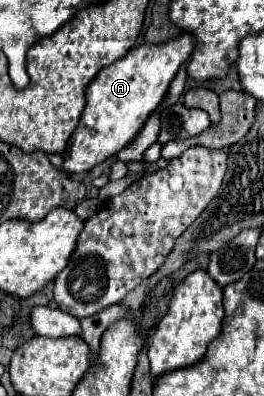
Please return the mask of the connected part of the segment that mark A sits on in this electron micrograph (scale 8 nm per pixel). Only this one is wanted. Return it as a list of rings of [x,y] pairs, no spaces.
[[[184,33],[182,37],[162,45],[142,43],[132,47],[122,59],[102,69],[86,87],[86,107],[76,131],[70,137],[70,147],[66,151],[68,161],[62,163],[62,171],[70,175],[86,173],[126,147],[140,133],[150,113],[162,103],[170,81],[174,79],[178,67],[190,57],[192,49],[192,37]]]

